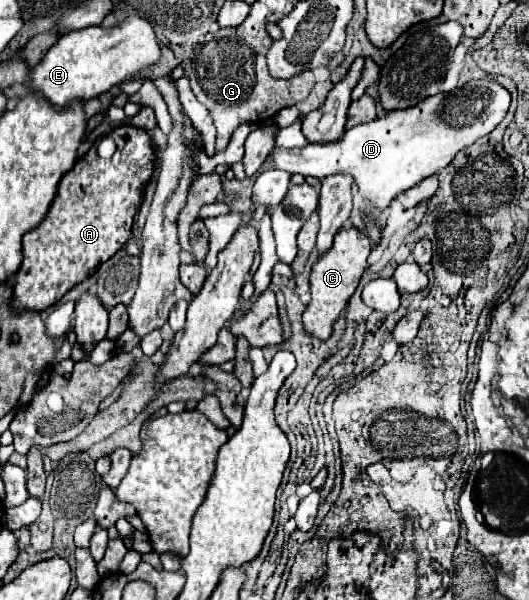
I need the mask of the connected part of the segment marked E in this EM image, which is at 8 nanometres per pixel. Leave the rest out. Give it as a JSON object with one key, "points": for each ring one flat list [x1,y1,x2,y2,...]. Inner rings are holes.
{"points":[[128,17,114,29,86,27,70,31,58,39,58,43,44,55,44,59,32,69,28,89,46,97,52,105,68,105,76,99,88,101,110,91,114,85,136,77,142,67,148,67,160,59,160,45,156,35,142,17]]}

